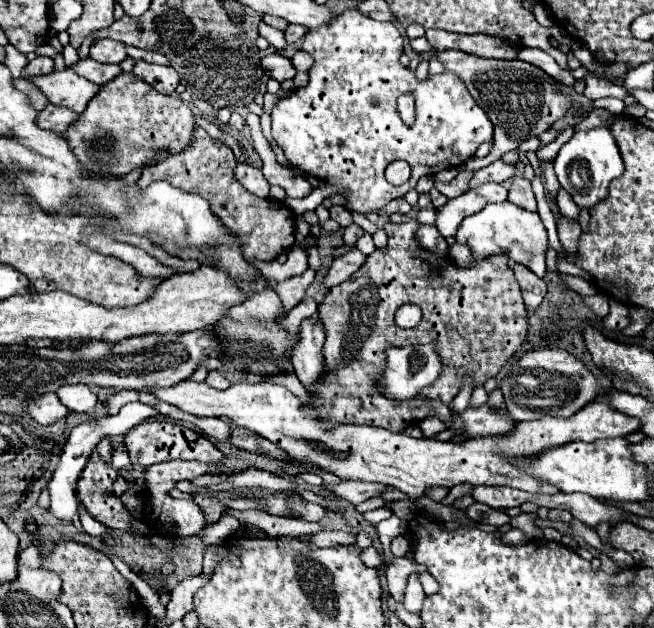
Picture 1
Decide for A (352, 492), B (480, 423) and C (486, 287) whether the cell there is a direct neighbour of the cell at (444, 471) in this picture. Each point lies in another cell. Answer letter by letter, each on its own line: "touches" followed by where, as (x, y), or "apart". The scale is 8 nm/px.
A: touches (367, 481)
B: touches (495, 435)
C: touches (368, 425)

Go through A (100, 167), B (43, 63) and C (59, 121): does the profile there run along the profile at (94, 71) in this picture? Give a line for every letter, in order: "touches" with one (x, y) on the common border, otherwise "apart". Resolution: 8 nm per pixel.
A: touches (111, 79)
B: apart
C: apart

